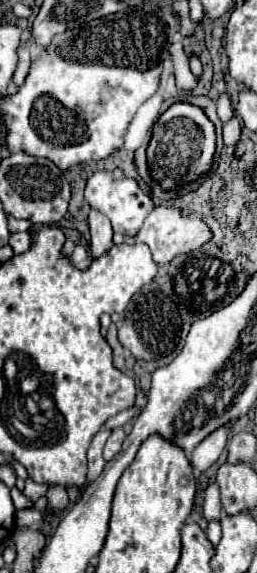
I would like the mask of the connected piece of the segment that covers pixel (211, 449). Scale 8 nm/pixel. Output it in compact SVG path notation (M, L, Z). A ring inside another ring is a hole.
M229 420L227 424L215 428L191 454L191 464L199 470L207 470L211 464L215 464L219 460L219 456L223 454L225 446L227 446L227 438L231 428L235 426L235 420Z

